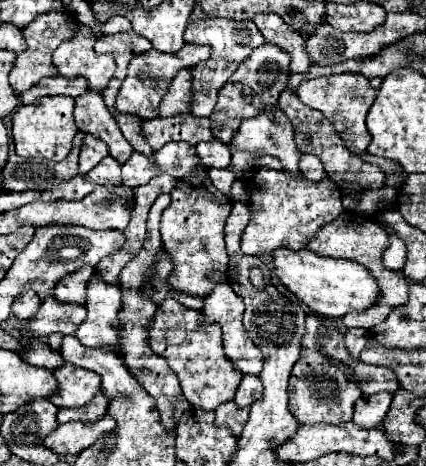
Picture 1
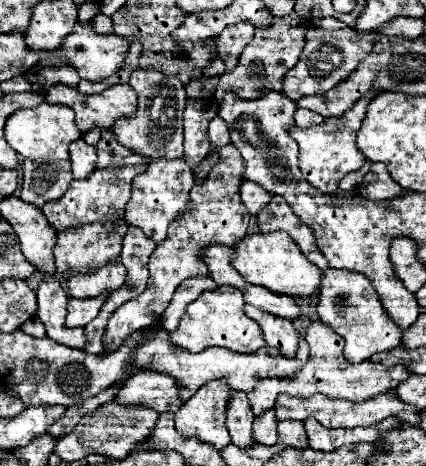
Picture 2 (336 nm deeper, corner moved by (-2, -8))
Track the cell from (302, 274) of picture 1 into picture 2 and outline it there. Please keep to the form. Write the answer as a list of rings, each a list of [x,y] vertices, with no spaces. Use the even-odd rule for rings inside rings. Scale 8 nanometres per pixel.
[[[285,232],[247,234],[233,250],[235,250],[235,256],[233,256],[235,268],[251,284],[269,288],[275,294],[285,294],[301,300],[315,296],[321,288],[323,272],[303,256],[299,246]]]

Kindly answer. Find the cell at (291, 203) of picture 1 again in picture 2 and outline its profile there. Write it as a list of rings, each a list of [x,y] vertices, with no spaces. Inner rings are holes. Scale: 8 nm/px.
[[[273,196],[271,202],[259,212],[259,216],[257,216],[257,228],[259,228],[259,232],[275,232],[275,230],[287,232],[287,234],[297,242],[297,246],[301,248],[301,252],[303,252],[315,266],[319,266],[321,270],[329,268],[325,256],[323,256],[323,254],[319,252],[319,248],[317,248],[315,234],[311,232],[309,226],[305,226],[305,224],[293,214],[293,210],[289,208],[289,204],[287,204],[281,196]]]

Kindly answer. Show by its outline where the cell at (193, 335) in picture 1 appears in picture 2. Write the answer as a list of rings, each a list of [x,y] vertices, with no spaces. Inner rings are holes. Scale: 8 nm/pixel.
[[[235,390],[227,404],[227,430],[233,438],[233,444],[237,444],[239,448],[249,448],[251,444],[255,444],[255,440],[251,438],[253,418],[255,416],[251,412],[247,394]]]

